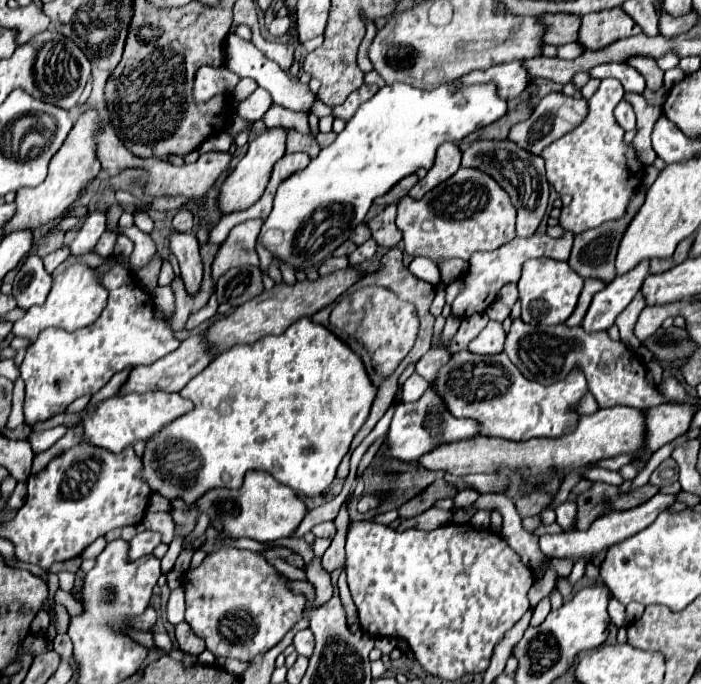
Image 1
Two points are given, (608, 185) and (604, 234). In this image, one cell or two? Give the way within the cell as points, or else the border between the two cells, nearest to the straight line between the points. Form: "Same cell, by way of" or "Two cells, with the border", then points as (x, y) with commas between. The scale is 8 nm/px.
Two cells, with the border (574, 236), (623, 217), (628, 209), (633, 193), (642, 184)

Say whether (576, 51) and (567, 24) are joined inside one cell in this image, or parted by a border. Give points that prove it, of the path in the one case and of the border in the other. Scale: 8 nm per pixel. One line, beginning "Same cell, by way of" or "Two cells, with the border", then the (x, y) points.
Two cells, with the border (557, 47), (566, 44), (577, 44), (578, 42)

